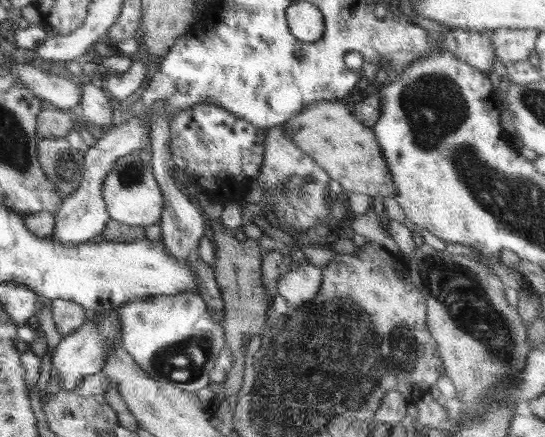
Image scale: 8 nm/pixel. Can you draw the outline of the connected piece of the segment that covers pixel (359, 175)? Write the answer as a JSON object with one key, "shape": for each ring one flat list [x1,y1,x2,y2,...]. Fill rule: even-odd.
{"shape":[[325,101,311,102,305,110,301,110,297,116,289,118,283,126,283,133,289,135,289,139,303,151,309,155,321,169,330,177,332,183,338,184,343,190,351,190,357,194,367,194,369,196,385,196,394,197,396,193,393,187,393,179,391,179,391,171,389,165,381,153,379,143,375,141,375,133,373,128,367,128,358,122,356,116,350,112,350,108,346,106,345,101]]}

